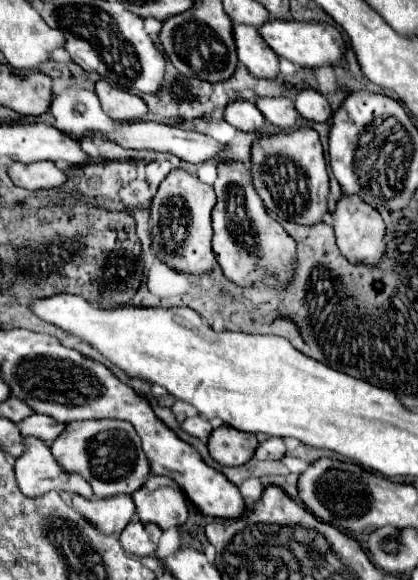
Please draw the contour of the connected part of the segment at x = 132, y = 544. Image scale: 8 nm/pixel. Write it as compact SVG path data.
M131 520L121 532L121 546L135 556L149 556L155 552L159 538L161 528L157 528L157 524L143 524L139 520Z

